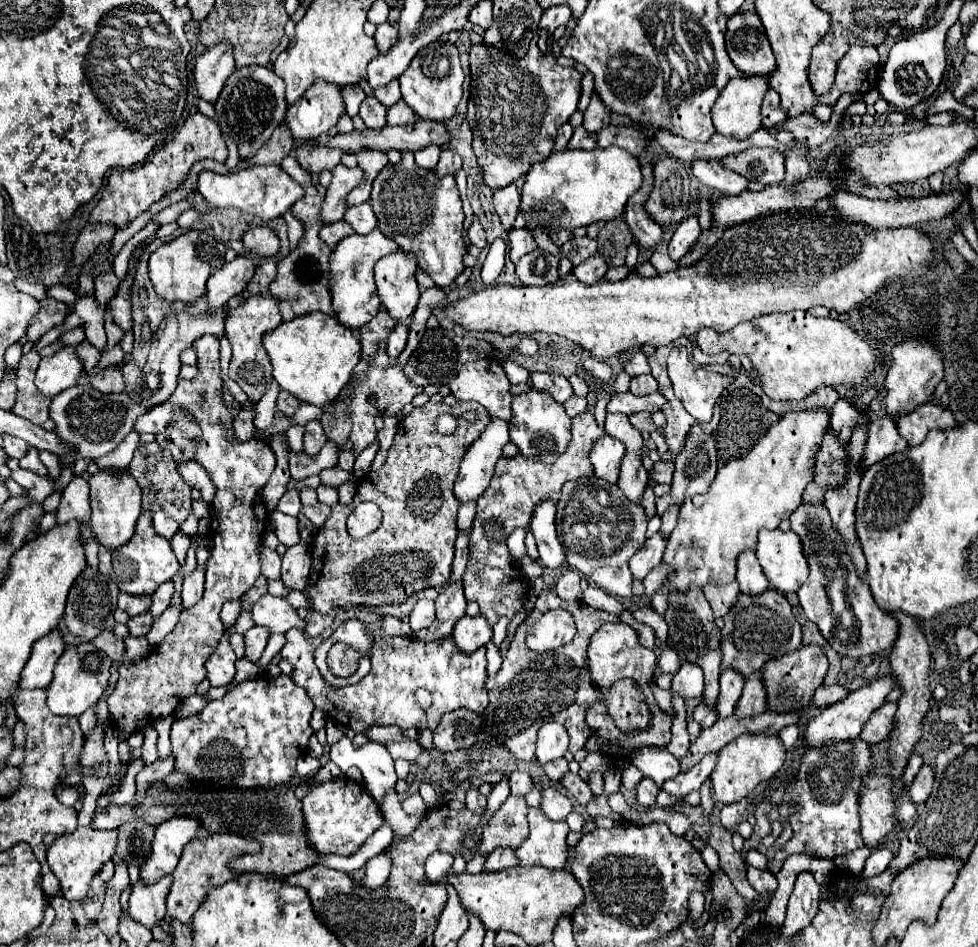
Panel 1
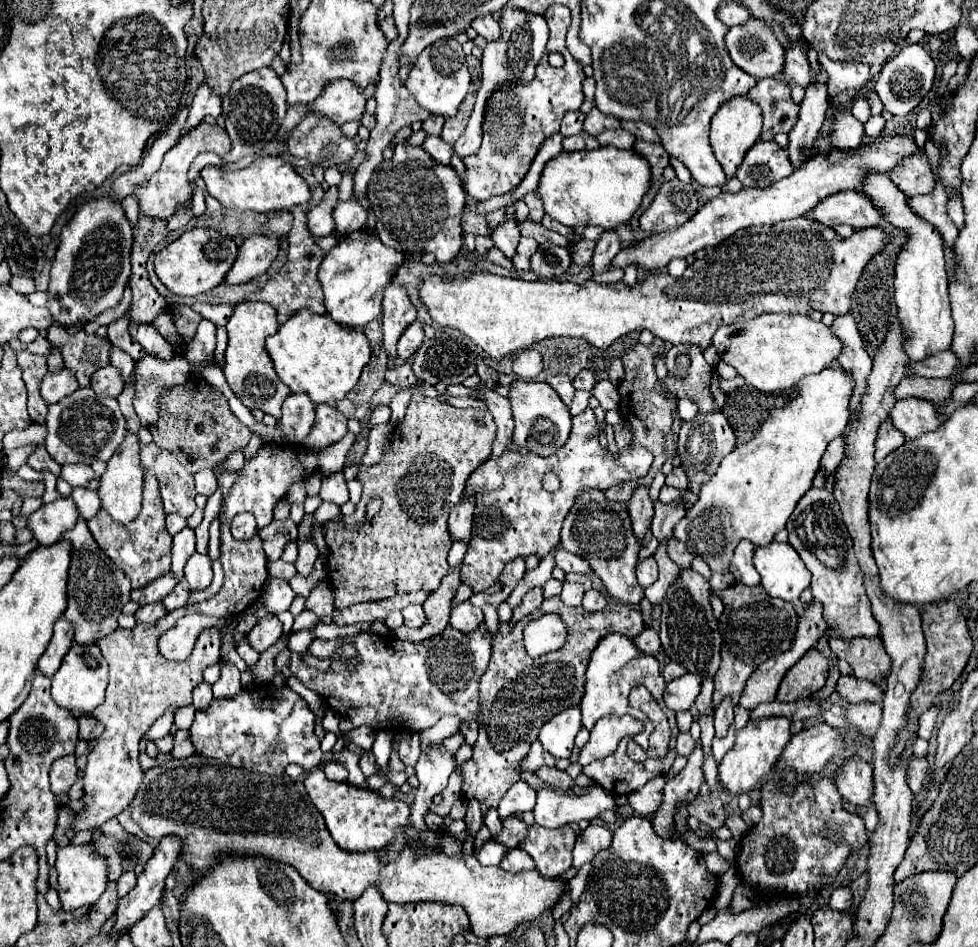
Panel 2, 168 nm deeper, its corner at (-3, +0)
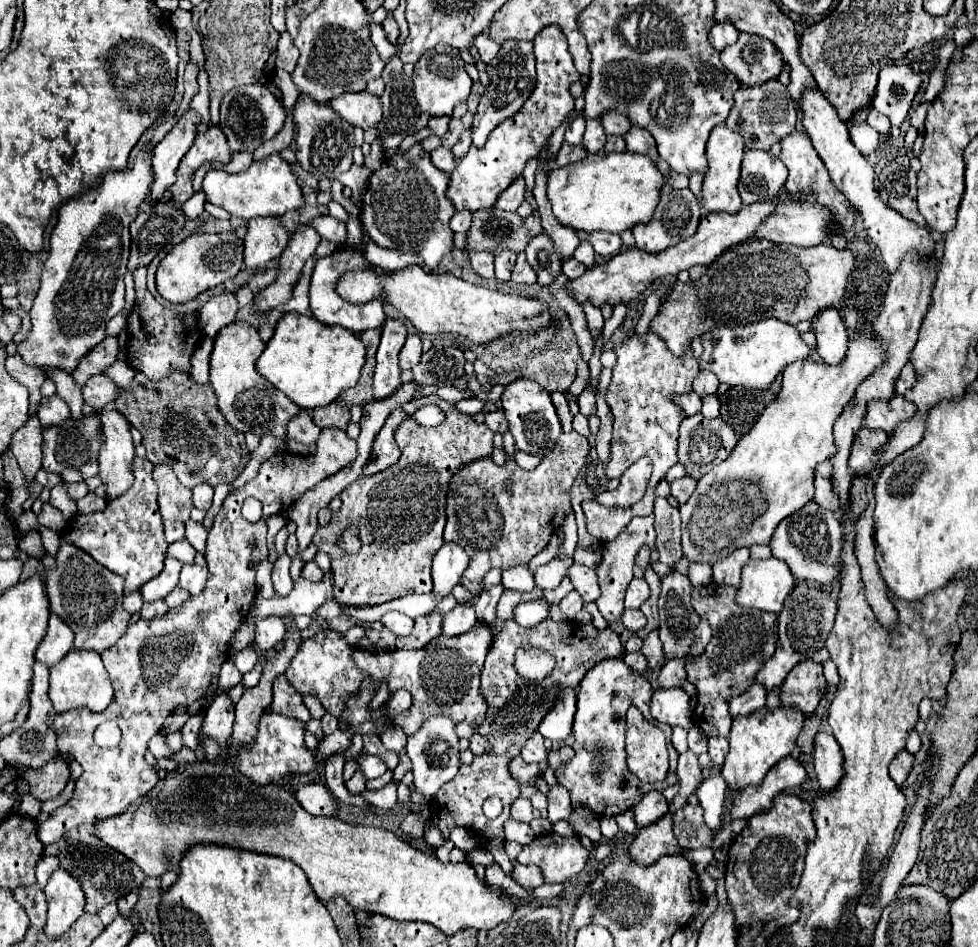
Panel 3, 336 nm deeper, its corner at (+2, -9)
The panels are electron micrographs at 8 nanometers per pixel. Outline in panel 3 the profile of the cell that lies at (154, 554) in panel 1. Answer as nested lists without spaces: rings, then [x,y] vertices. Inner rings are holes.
[[[134,458],[132,486],[110,500],[102,512],[94,514],[76,514],[68,520],[62,540],[78,546],[86,554],[90,554],[98,564],[106,566],[110,572],[120,574],[124,578],[124,594],[132,594],[142,588],[148,580],[156,578],[162,572],[168,542],[164,538],[164,526],[156,504],[156,484],[152,480],[154,466],[146,458]]]

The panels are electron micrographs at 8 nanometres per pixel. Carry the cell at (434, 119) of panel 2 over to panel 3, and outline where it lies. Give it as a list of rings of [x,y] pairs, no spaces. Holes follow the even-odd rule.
[[[434,116],[434,118],[428,122],[428,126],[430,126],[432,134],[442,136],[442,134],[448,130],[448,122],[450,122],[448,116]]]

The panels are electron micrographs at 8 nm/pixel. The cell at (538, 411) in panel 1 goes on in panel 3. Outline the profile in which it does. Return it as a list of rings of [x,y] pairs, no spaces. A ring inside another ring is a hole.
[[[518,378],[510,382],[502,392],[502,408],[518,450],[534,456],[544,456],[546,450],[554,448],[558,436],[562,434],[562,426],[556,416],[550,392],[544,386],[530,378]]]

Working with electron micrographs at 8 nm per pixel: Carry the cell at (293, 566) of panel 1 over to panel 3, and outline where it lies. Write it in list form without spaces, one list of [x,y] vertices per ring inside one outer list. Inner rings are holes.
[[[306,562],[304,570],[302,570],[302,576],[304,576],[306,580],[310,580],[310,582],[318,582],[318,580],[322,580],[324,572],[318,568],[316,562]]]

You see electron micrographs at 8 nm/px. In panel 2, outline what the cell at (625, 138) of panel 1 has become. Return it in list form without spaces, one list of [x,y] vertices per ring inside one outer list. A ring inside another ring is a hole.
[[[619,127],[619,129],[603,131],[601,135],[597,135],[597,141],[599,141],[599,145],[613,145],[617,149],[633,149],[635,135],[625,131],[623,127]]]

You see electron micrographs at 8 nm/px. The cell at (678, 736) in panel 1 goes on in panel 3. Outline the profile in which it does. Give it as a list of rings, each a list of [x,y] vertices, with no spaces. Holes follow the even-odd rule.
[[[684,752],[678,758],[678,778],[680,778],[680,790],[678,790],[678,798],[672,800],[672,806],[676,810],[680,810],[682,806],[686,806],[688,796],[696,792],[696,788],[702,784],[704,776],[702,776],[702,768],[698,764],[698,756],[694,752]]]

